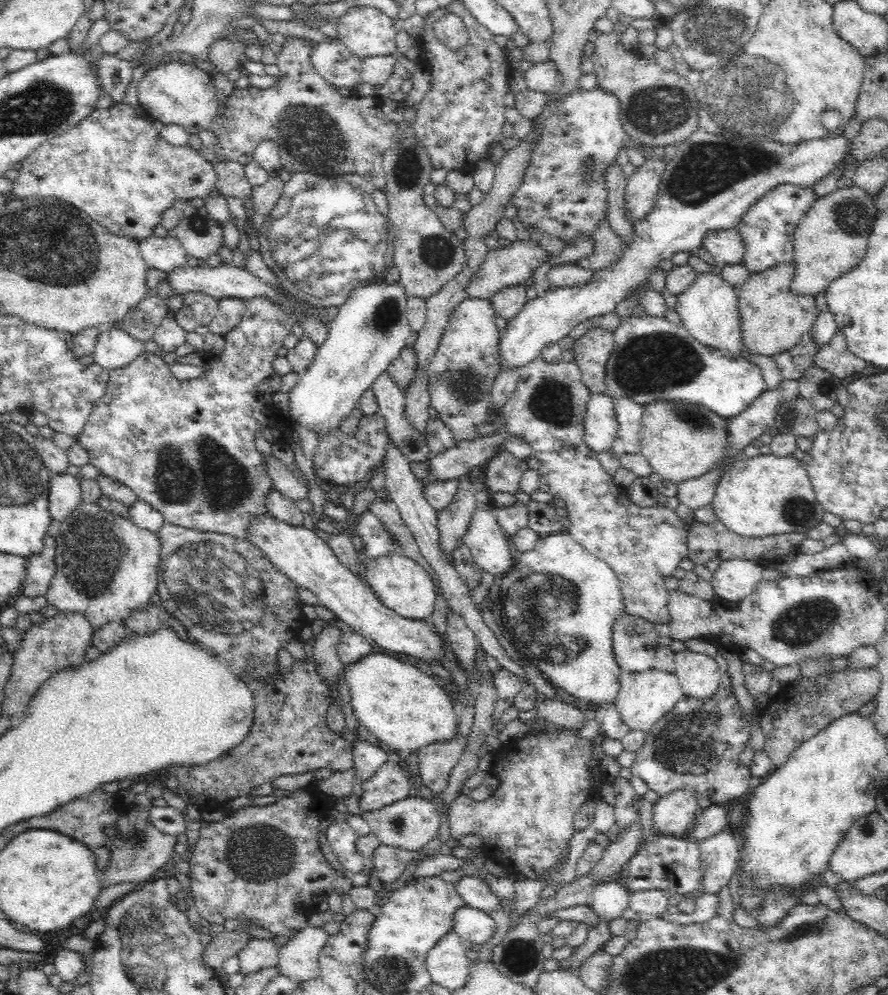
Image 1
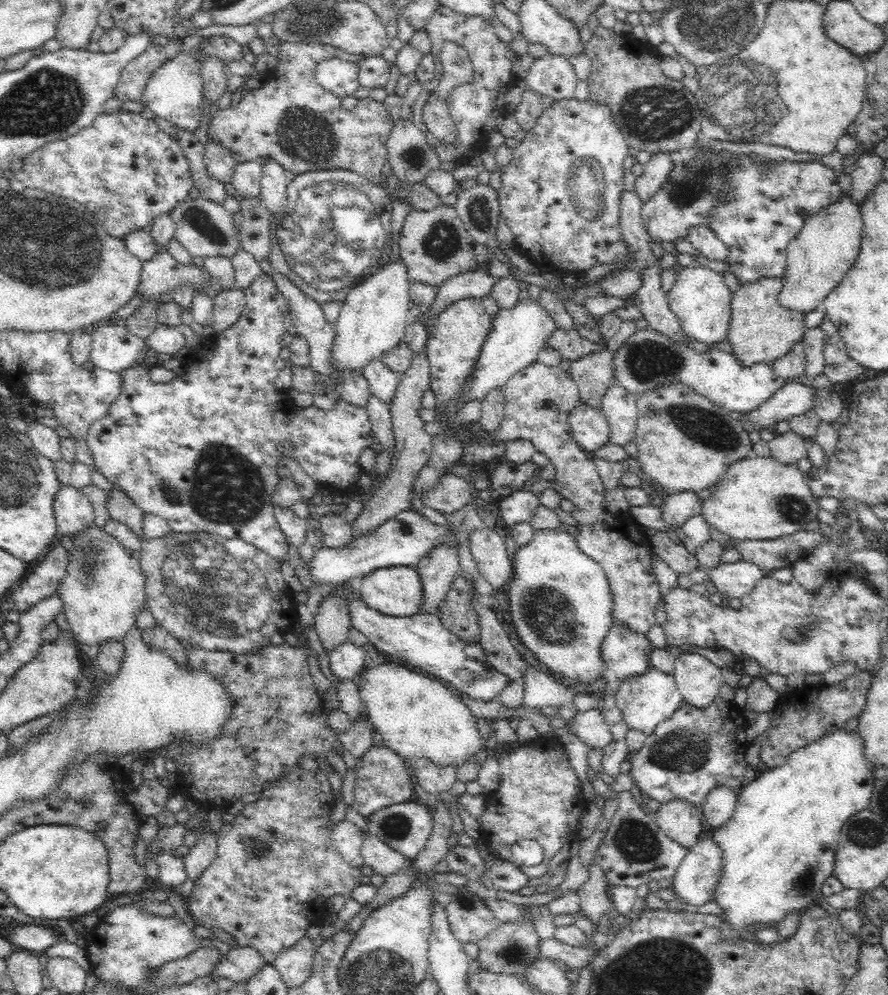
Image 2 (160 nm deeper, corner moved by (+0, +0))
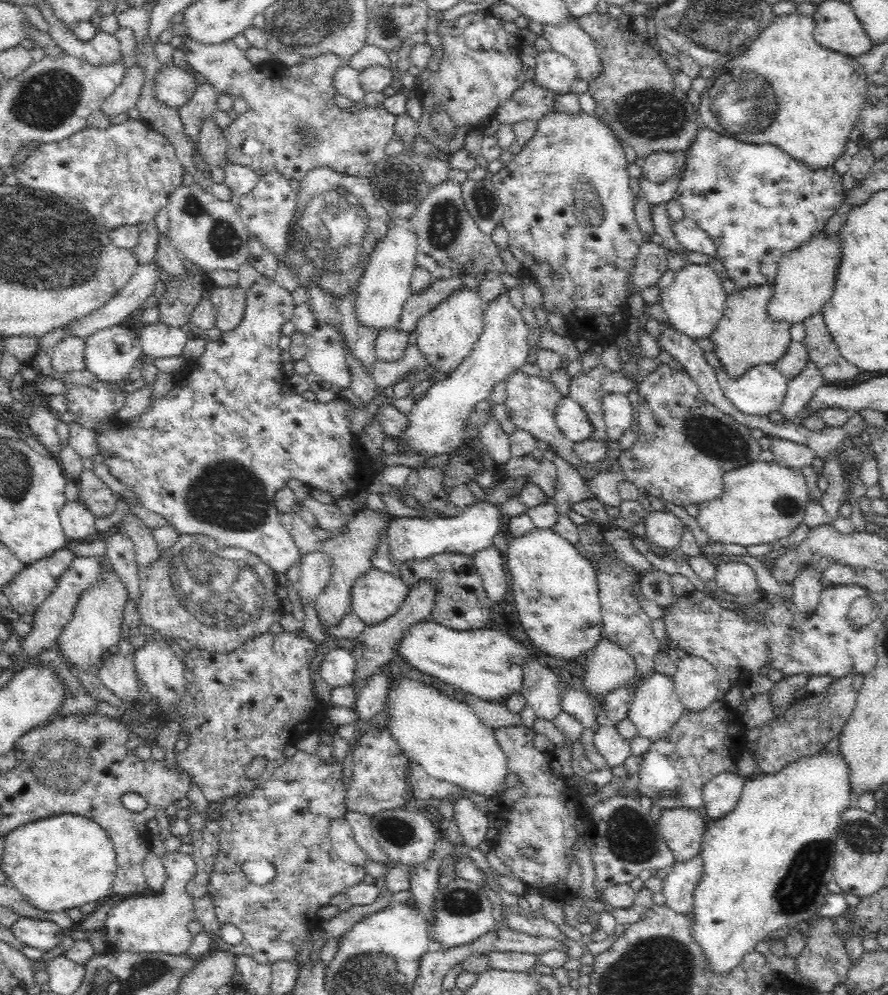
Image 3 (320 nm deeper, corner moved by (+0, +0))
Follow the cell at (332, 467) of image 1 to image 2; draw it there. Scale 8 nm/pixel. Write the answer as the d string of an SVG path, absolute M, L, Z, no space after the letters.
M263 273L262 276L259 276L248 288L242 291L245 294L245 307L238 322L222 332L215 332L212 335L206 335L206 337L201 333L201 338L202 336L204 337L203 345L200 348L191 349L187 357L179 361L180 376L174 377L171 382L153 384L150 382L149 372L144 370L141 365L136 366L136 368L128 368L120 373L122 383L124 383L122 384L122 394L110 406L108 414L104 415L102 419L96 420L93 426L90 426L86 439L93 453L93 468L99 471L104 478L108 479L108 482L119 486L119 490L123 491L134 501L134 504L144 514L153 514L163 518L169 524L171 530L176 533L184 534L201 531L202 533L217 534L225 539L243 540L258 547L258 550L269 554L270 557L283 562L289 560L288 543L286 542L286 535L282 532L280 525L275 519L275 505L272 501L272 496L281 481L280 476L278 476L278 467L282 465L282 461L285 458L292 458L317 484L328 484L328 486L338 491L347 493L354 492L358 489L362 474L358 464L360 451L362 448L372 444L372 435L370 435L371 423L369 422L369 415L364 408L352 405L352 403L348 403L342 398L334 399L332 408L328 409L320 409L312 405L308 406L308 408L298 407L294 410L286 410L286 401L288 398L290 399L290 394L276 389L276 378L288 366L288 362L280 358L280 351L283 349L282 340L284 333L289 331L289 327L292 325L288 301L279 291L270 274Z

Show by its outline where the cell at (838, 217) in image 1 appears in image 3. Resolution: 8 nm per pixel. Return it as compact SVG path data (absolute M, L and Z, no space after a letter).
M812 235L802 246L783 255L778 263L773 284L773 294L768 310L773 321L802 323L813 314L818 314L822 306L830 300L834 290L837 266L841 262L841 239L838 235Z

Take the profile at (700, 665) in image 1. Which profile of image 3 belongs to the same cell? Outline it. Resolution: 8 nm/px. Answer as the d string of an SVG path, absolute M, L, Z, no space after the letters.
M688 654L679 658L676 665L673 687L685 710L699 713L716 701L719 680L714 666L705 658Z

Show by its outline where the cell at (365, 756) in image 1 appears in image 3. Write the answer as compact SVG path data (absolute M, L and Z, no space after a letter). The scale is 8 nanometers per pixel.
M376 672L361 688L358 698L355 700L355 711L359 720L366 725L373 716L382 710L383 702L386 702L387 693L390 690L390 675Z

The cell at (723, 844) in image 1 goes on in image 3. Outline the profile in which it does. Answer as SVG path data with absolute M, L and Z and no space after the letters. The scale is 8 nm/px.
M694 856L690 862L675 864L661 883L661 893L666 899L668 909L678 914L688 915L693 909L693 893L703 874L704 862Z

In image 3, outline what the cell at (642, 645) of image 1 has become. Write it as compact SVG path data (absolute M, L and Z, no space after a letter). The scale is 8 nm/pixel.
M600 639L583 664L584 676L581 690L584 690L584 693L590 698L604 698L613 690L624 687L637 672L637 663L634 662L634 659L621 646L608 641L608 639Z

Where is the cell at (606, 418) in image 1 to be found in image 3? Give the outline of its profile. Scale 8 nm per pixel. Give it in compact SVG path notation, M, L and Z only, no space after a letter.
M561 396L555 410L555 422L562 435L573 443L584 442L592 432L584 410L568 396Z

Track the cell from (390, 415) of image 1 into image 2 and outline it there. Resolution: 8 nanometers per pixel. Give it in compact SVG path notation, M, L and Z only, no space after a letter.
M379 357L370 361L369 365L362 370L362 377L369 383L369 390L381 402L390 406L395 395L395 388L399 384L399 375L389 370Z

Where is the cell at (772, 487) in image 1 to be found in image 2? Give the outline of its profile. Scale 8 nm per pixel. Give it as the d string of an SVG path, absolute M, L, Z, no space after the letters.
M753 455L728 467L724 479L715 486L711 496L704 500L700 516L706 524L737 541L774 540L800 531L803 524L817 520L819 505L805 482L797 464L781 463L770 457Z

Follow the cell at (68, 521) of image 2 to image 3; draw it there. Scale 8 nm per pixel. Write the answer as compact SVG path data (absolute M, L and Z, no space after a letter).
M79 500L66 502L59 517L69 541L86 541L95 532L96 518Z

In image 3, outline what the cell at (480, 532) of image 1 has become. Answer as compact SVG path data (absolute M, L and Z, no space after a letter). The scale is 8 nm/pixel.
M487 546L485 549L479 550L473 556L477 573L481 576L481 581L490 602L502 602L508 594L508 578L504 572L504 564L502 564L503 555L494 546Z

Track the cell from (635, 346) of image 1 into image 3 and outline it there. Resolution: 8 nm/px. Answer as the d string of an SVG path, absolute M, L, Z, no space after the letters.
M775 365L754 366L738 379L730 379L725 368L722 368L715 376L724 396L739 412L747 416L768 417L769 414L780 410L787 393L787 381Z

